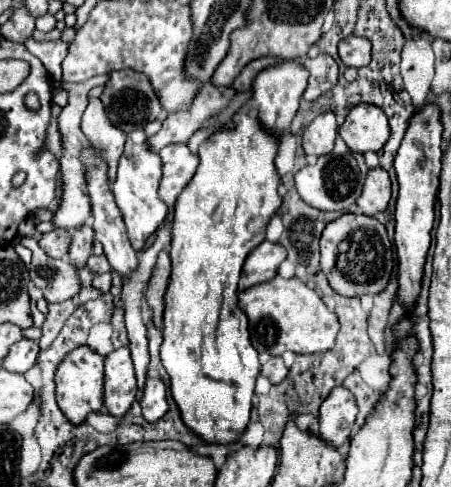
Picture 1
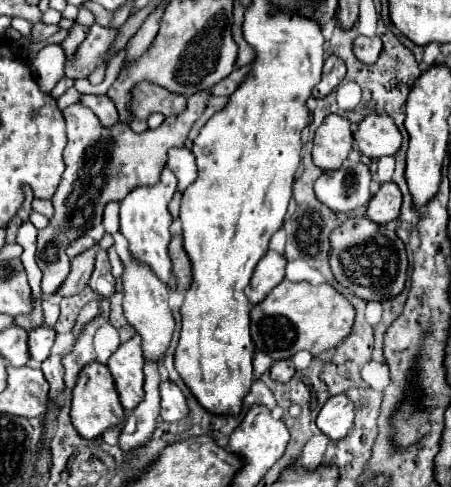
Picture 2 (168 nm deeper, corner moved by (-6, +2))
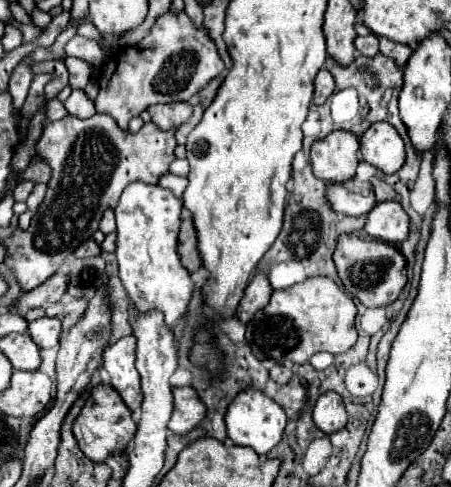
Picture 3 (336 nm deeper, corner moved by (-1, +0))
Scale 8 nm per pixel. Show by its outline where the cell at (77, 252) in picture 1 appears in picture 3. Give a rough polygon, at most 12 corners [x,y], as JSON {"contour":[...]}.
{"contour":[[67,274],[23,292],[11,310],[45,308],[61,300],[67,290]]}

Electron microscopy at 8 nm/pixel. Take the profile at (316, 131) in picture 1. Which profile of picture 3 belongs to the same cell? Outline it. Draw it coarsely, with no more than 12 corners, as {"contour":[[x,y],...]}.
{"contour":[[335,130],[311,146],[323,182],[355,176],[359,138]]}

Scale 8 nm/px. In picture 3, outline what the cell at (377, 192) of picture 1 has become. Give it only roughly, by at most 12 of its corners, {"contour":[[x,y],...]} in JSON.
{"contour":[[381,202],[367,214],[371,238],[399,246],[409,216],[399,202]]}

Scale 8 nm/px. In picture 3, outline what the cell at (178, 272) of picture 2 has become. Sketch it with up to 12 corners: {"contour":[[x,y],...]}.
{"contour":[[183,208],[179,254],[183,266],[195,272],[203,262],[197,250],[191,212]]}

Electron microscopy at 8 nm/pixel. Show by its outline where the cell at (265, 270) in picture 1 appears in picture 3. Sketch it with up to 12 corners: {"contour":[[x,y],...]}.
{"contour":[[257,272],[245,288],[237,318],[247,324],[267,304],[273,290]]}

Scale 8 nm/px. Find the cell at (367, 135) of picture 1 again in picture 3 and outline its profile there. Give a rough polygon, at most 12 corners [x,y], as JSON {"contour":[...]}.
{"contour":[[391,124],[361,136],[361,156],[383,174],[405,162],[405,144]]}

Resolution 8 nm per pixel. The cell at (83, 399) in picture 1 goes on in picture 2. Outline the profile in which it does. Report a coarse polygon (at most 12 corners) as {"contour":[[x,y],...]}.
{"contour":[[94,360],[72,390],[74,428],[102,436],[124,418],[112,374]]}

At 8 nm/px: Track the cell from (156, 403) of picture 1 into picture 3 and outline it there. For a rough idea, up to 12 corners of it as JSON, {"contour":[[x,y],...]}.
{"contour":[[193,388],[173,390],[169,430],[187,434],[207,416]]}

